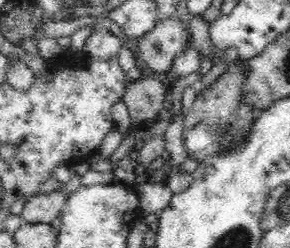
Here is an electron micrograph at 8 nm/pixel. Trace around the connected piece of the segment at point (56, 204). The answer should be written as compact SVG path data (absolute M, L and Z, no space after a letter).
M66 188L61 192L37 194L29 199L23 210L22 223L47 223L55 224L56 218L61 215L66 204Z

